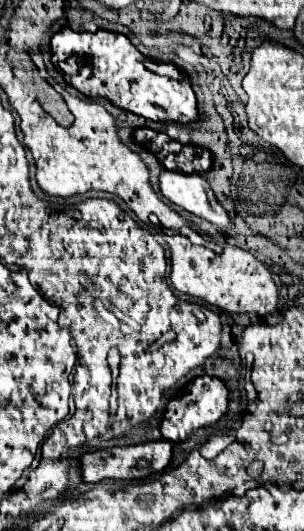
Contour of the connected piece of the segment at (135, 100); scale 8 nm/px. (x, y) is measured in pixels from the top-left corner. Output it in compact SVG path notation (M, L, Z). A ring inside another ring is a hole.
M62 28L58 34L52 36L50 52L52 52L52 62L54 58L68 60L68 56L76 56L80 70L76 76L66 76L66 82L86 96L102 96L110 100L114 106L154 122L188 124L198 118L196 96L192 86L186 80L158 76L152 70L148 70L144 66L146 58L122 34L106 30L98 30L92 34L92 32L72 32L70 28Z

